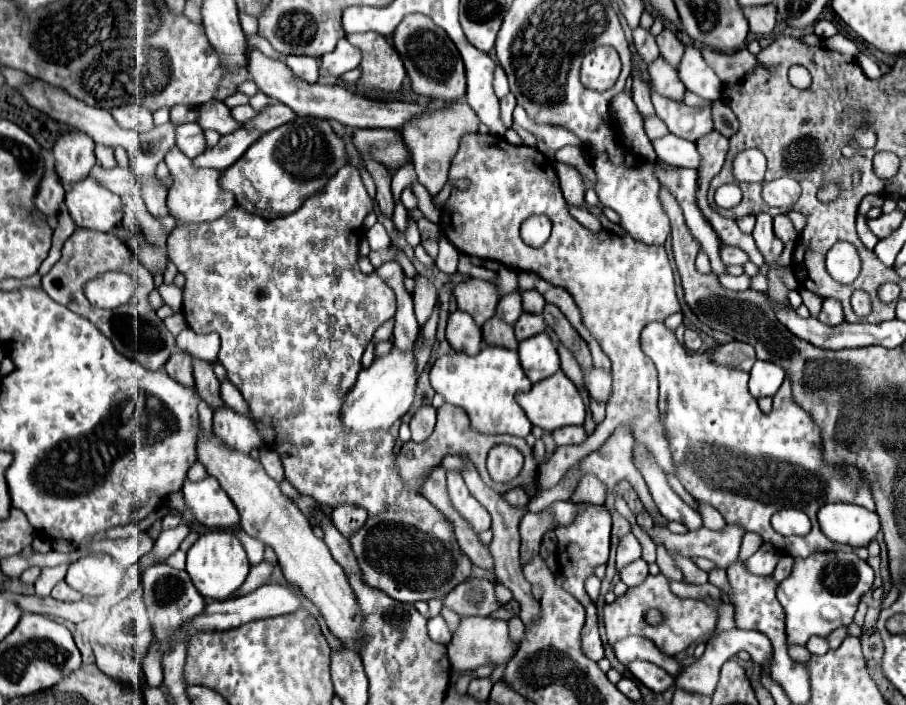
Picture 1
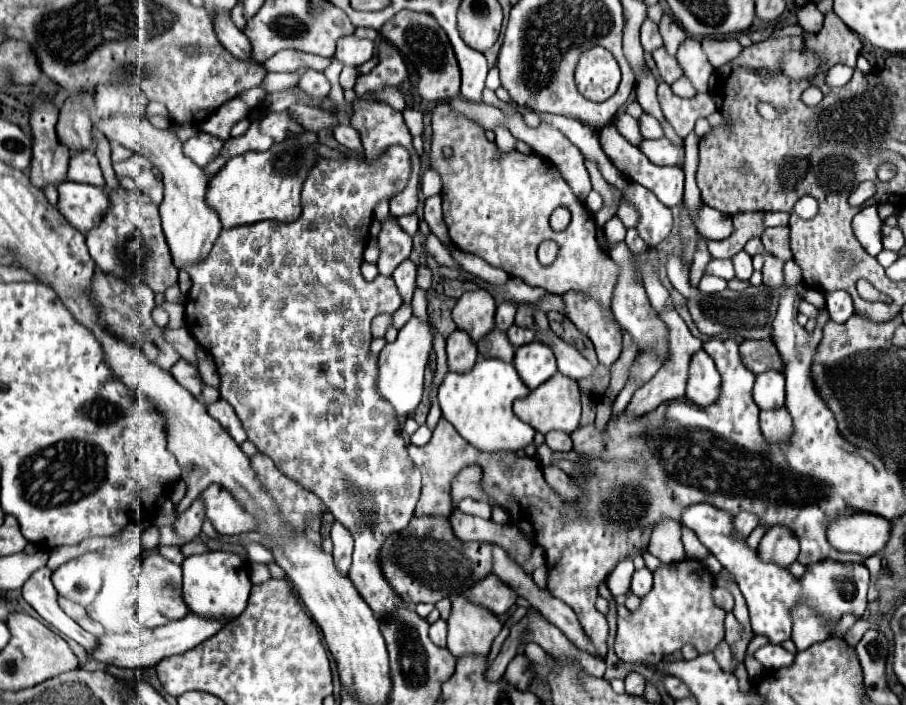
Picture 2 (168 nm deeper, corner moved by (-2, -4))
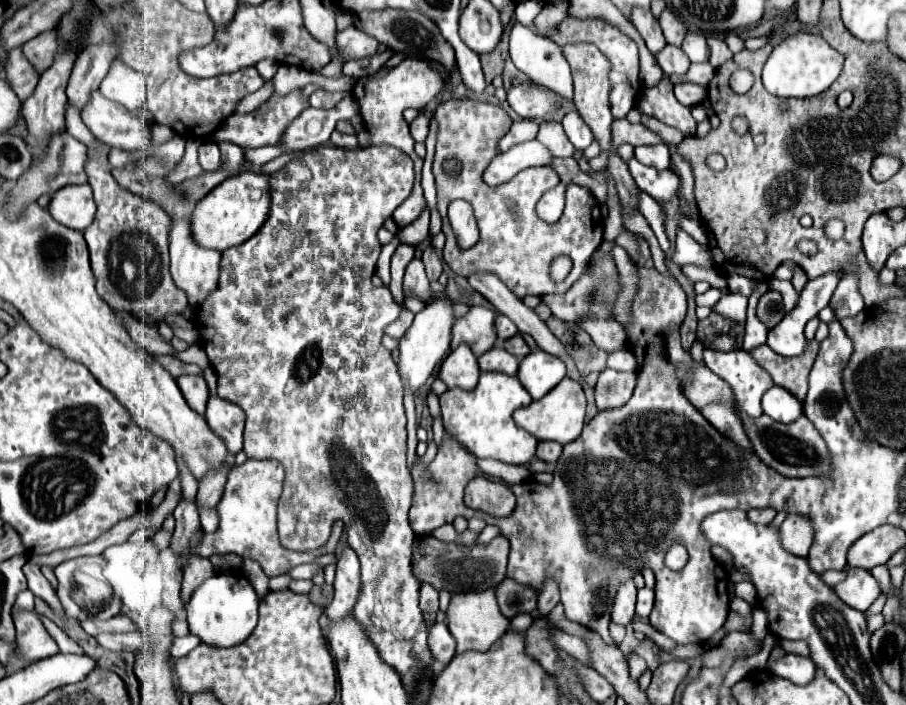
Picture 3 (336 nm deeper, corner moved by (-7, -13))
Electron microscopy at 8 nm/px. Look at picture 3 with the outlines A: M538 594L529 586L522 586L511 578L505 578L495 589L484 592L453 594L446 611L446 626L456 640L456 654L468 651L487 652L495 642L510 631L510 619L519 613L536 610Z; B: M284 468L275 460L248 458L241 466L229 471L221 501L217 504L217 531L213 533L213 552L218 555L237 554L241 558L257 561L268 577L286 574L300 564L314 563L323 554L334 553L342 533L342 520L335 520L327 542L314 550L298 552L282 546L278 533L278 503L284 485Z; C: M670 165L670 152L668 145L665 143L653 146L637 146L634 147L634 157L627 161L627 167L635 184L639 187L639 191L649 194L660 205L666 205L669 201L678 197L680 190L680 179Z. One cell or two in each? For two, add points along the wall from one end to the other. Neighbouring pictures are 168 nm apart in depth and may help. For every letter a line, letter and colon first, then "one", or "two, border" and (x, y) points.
A: two, border (494, 589), (498, 608), (509, 619)
B: one
C: two, border (634, 158), (656, 169), (668, 169)

